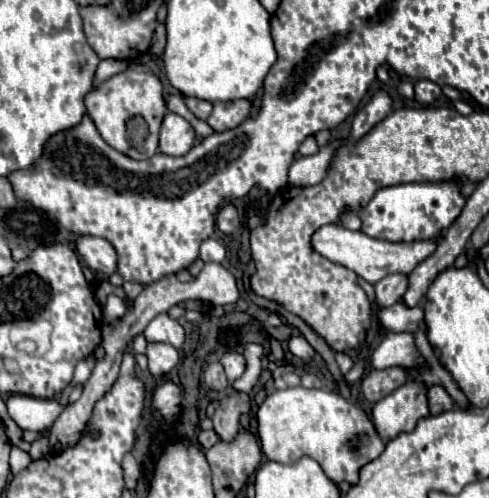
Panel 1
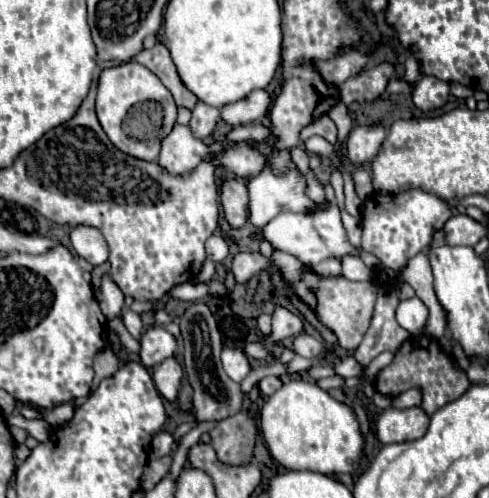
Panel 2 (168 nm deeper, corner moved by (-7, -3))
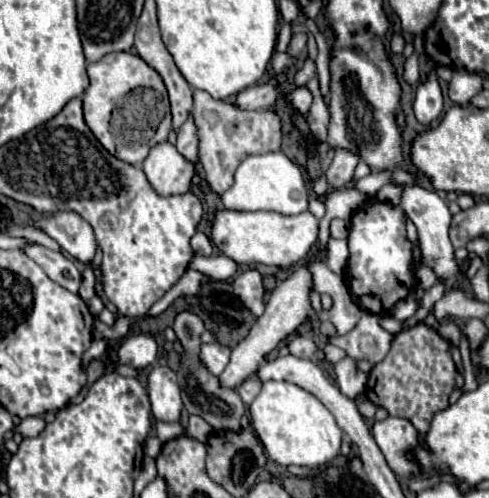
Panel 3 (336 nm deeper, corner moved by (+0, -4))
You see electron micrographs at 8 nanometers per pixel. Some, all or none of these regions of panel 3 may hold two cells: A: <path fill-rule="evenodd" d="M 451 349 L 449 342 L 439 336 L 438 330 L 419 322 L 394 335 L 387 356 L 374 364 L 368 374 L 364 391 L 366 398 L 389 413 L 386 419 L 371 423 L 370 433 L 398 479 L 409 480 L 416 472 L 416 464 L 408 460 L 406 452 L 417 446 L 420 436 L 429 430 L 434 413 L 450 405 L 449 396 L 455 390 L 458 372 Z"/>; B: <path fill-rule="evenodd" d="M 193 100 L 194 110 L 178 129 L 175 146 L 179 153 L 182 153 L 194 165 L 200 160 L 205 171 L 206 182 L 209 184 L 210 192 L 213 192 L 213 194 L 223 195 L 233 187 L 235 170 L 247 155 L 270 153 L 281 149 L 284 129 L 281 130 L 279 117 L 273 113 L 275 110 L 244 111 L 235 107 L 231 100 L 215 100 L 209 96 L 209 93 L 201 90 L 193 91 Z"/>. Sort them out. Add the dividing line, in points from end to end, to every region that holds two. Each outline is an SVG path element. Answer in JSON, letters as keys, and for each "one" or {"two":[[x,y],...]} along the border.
{"A":{"two":[[389,416],[402,416],[406,418],[419,436]]},"B":{"two":[[193,114],[198,135],[198,160]]}}

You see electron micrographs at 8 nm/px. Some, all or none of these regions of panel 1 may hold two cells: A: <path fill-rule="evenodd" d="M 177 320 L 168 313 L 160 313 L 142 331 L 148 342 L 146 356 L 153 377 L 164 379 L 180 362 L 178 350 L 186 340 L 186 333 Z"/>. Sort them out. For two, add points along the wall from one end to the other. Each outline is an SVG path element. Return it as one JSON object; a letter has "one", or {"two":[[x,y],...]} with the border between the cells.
{"A":{"two":[[148,342],[168,342],[177,350]]}}

